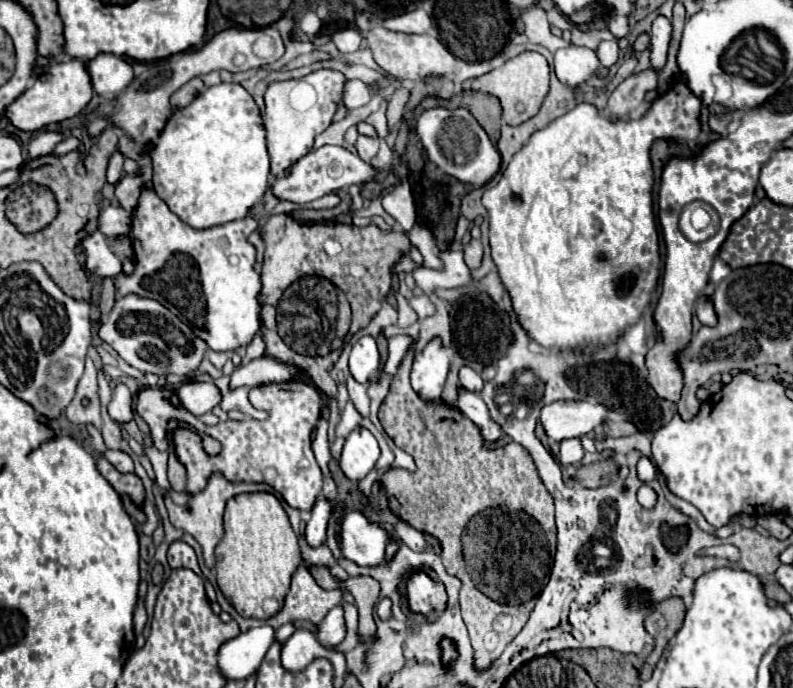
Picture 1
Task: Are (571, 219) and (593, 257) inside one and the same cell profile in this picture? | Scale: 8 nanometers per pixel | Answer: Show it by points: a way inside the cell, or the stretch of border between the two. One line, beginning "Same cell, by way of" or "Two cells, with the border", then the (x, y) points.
Same cell, by way of (574, 243)

